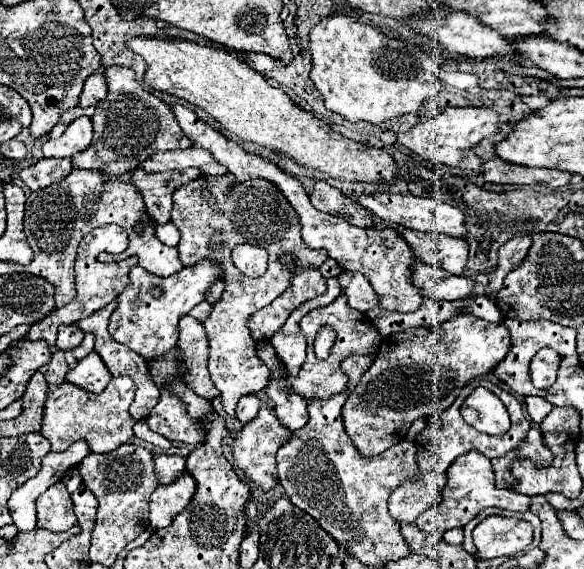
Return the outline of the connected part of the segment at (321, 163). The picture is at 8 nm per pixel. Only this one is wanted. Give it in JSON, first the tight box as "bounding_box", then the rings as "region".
{"bounding_box":[127,38,397,182],"region":[[[131,38],[127,46],[149,64],[145,82],[153,90],[173,94],[203,108],[243,142],[255,142],[287,154],[301,166],[319,168],[333,178],[349,182],[393,182],[393,176],[397,176],[397,164],[385,150],[369,148],[331,130],[327,122],[299,108],[283,90],[269,86],[263,74],[227,50],[169,38]]]}

